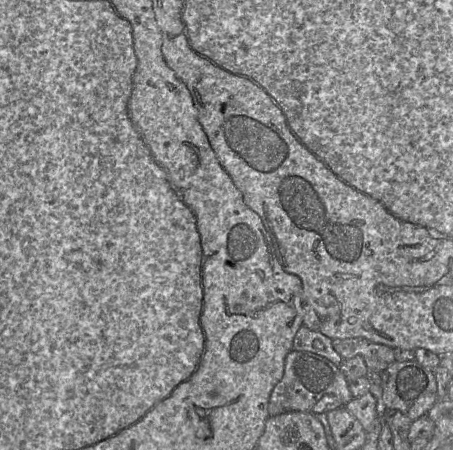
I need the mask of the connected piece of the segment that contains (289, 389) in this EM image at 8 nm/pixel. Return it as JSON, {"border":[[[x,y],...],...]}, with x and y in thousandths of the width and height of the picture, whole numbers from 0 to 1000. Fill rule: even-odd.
{"border":[[[642,778],[629,796],[625,838],[596,878],[594,924],[634,916],[687,916],[695,896],[720,876],[740,878],[757,902],[779,887],[766,842],[746,813],[702,787]]]}

